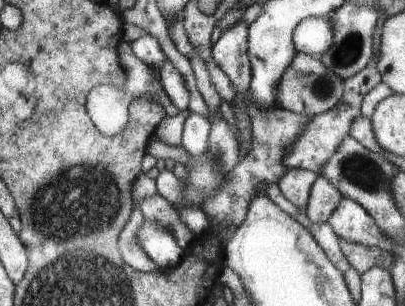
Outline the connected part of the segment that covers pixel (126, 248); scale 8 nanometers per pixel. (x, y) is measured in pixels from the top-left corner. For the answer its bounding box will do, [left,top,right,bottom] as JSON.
[117,206,160,273]

